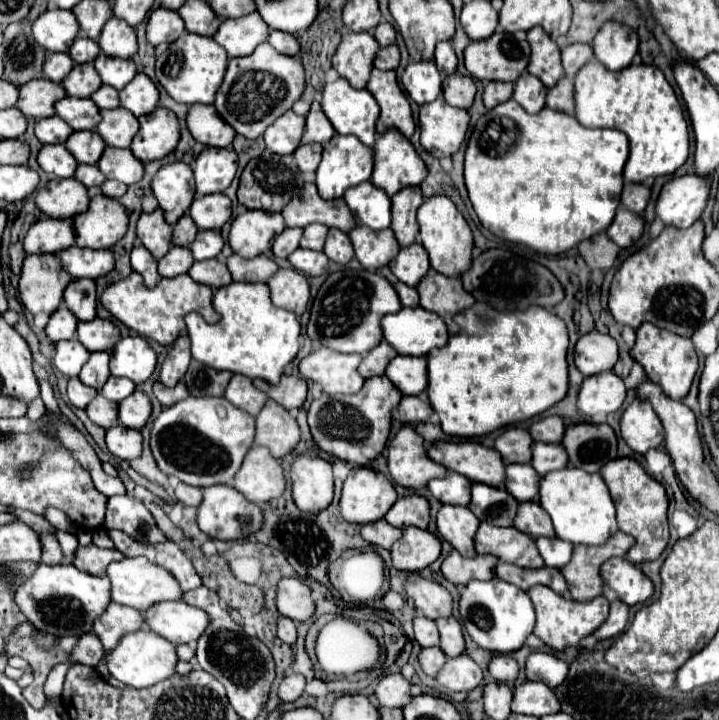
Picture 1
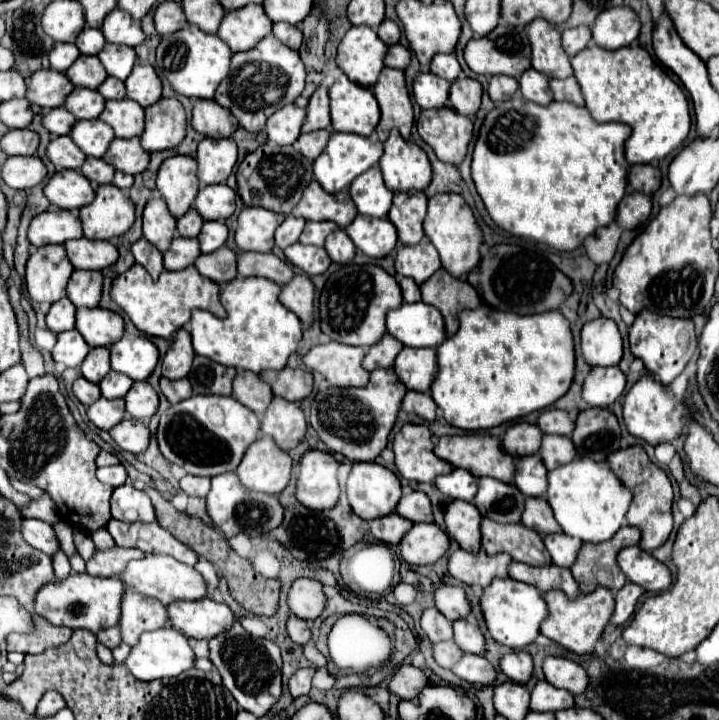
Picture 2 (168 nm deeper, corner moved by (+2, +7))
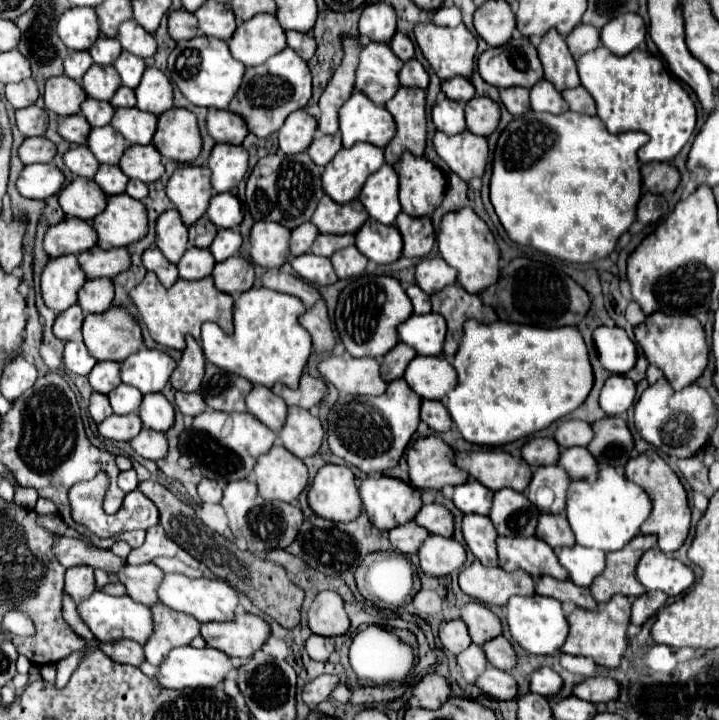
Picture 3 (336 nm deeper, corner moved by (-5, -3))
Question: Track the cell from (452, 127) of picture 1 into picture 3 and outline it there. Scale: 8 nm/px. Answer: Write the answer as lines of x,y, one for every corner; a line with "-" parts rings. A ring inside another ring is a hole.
441,130
435,132
433,138
435,152
447,162
447,166
465,182
471,178
479,178
487,164
487,140
483,136
475,136
469,130
463,130
455,136
449,136

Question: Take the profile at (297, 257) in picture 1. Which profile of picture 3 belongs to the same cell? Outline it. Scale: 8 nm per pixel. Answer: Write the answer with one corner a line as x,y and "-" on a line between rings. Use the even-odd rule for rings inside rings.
303,254
291,260
293,270
307,282
317,284
317,286
327,286
337,282
337,274
333,272
331,260
325,256
315,256
315,254

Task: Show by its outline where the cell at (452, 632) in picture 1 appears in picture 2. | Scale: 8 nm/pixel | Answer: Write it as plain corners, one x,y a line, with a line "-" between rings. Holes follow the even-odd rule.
456,620
454,622
454,640
456,644
470,654
484,654
486,652
486,640
476,620

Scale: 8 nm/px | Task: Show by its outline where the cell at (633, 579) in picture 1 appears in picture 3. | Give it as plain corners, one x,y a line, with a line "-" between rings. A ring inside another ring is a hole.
651,548
641,556
635,574
647,590
661,590
667,596
679,596
695,580
695,574
687,566
659,552
659,548

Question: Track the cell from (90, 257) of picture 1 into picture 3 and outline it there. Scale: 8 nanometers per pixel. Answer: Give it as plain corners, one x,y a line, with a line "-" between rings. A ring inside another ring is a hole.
99,246
77,256
87,278
115,278
119,272
131,266
127,248
101,250

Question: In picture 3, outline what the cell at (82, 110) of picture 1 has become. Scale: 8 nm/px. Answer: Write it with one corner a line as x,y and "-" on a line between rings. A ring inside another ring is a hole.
87,98
81,104
81,112
91,126
107,126
113,118
113,106
109,102
99,102
93,98

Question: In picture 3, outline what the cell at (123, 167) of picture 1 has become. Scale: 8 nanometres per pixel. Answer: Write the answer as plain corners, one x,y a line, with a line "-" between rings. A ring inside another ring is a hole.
147,144
147,146
129,146
119,162
119,168
135,180
141,180
145,184
155,182
163,176
163,158
159,152

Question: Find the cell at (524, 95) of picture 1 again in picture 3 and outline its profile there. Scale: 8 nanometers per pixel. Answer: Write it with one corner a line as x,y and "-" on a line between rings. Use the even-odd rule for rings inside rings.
539,80
531,88
531,108
537,110
537,112
561,114
561,112
567,112
567,102
563,100
561,92
553,88
551,82

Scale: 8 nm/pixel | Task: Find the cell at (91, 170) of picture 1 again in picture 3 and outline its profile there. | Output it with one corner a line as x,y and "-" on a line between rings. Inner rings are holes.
99,164
99,170
93,178
101,190
107,194
107,196
115,196
115,194
121,194
125,192
125,186
127,186
127,176
121,172
119,166
109,166
109,164

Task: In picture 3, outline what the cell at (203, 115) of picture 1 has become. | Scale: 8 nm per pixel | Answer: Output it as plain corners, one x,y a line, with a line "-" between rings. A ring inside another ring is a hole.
209,110
207,132
219,144
241,144
247,136
247,126
241,116
235,116
229,110

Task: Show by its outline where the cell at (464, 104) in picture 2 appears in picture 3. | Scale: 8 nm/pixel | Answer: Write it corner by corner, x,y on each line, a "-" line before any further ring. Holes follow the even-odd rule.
475,96
465,104
467,130
477,136
489,136
499,122
499,104
487,96

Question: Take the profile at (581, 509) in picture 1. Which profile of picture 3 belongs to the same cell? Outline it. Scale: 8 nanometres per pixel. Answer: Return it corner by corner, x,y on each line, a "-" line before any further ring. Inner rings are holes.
601,468
595,482
577,480
567,490
567,520
575,534
577,544
587,548
599,548
603,552
621,550
631,538
639,534
643,520
651,512
651,500
643,488
625,478
621,470

